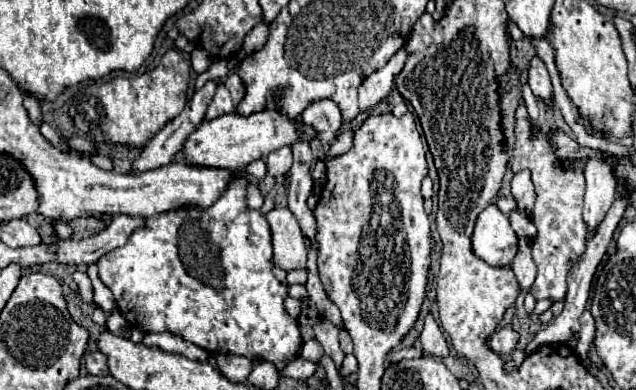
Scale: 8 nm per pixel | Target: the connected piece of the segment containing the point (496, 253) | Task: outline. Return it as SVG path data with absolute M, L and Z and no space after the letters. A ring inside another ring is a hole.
M490 203L476 219L472 233L472 251L492 267L510 265L518 249L518 237L512 231L508 217Z

